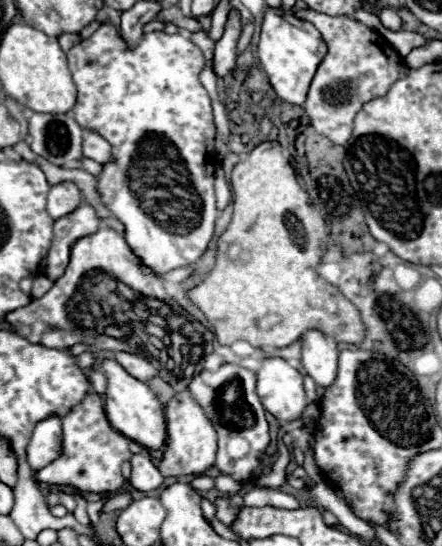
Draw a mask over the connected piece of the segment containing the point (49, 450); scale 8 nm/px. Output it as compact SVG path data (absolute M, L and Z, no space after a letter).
M49 417L47 421L41 421L35 427L35 433L27 445L27 461L33 467L33 471L43 469L51 461L55 461L63 451L63 439L61 439L61 419Z

